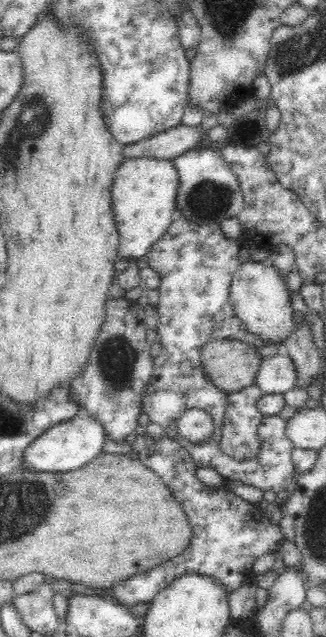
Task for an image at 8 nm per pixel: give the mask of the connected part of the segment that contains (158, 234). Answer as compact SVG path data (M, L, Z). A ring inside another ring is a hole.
M125 158L118 165L111 188L112 211L119 233L118 259L135 262L163 237L173 222L179 186L178 172L170 159Z

